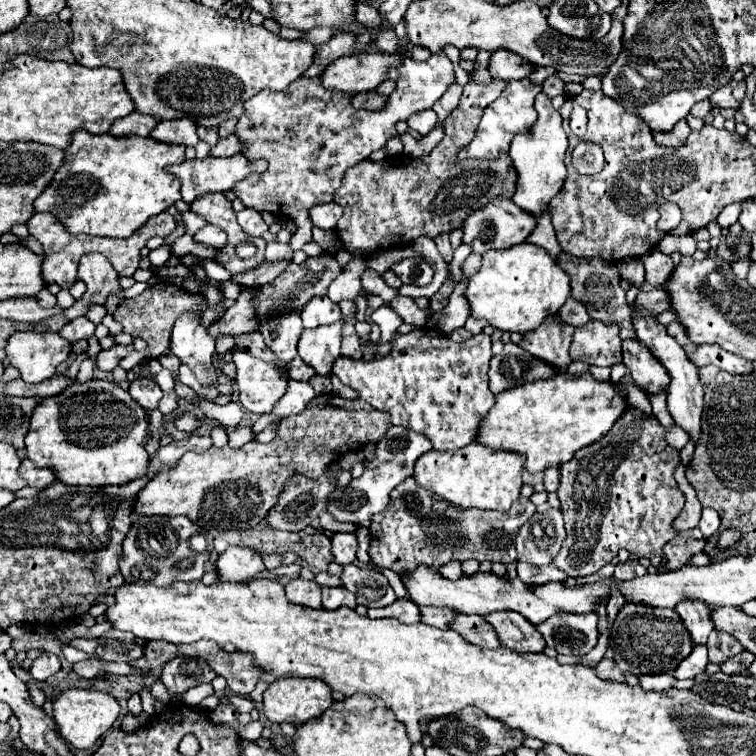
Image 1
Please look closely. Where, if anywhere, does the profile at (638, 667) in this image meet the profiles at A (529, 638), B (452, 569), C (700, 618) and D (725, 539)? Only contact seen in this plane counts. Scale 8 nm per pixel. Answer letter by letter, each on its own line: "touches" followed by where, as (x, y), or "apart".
A: apart
B: apart
C: touches (684, 625)
D: apart

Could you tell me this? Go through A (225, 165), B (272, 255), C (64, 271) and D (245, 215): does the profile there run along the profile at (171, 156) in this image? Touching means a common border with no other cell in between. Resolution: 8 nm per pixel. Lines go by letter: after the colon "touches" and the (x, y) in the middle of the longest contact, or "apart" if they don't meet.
A: touches (175, 176)
B: apart
C: touches (59, 221)
D: apart

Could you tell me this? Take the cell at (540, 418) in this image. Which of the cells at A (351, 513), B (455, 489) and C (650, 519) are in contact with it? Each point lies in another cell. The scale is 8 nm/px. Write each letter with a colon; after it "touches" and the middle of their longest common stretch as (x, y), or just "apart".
A: apart
B: touches (503, 450)
C: touches (595, 441)

